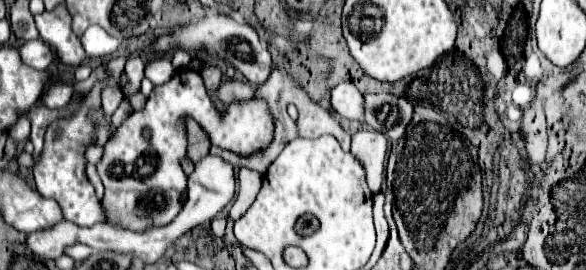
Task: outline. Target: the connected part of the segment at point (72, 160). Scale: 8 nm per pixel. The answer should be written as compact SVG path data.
M134 51L134 53L126 55L126 57L114 57L108 63L104 63L102 67L106 71L106 77L102 81L94 83L90 93L84 95L84 99L80 101L78 109L66 119L52 121L48 125L48 129L46 129L44 149L42 149L38 165L34 167L34 183L36 183L36 191L42 197L52 197L54 201L58 201L66 221L72 221L72 223L82 225L82 227L90 227L90 225L100 223L100 221L108 221L106 213L102 211L102 203L96 197L94 187L86 177L86 157L84 157L84 153L86 153L88 147L92 147L96 143L96 123L90 119L90 109L102 105L100 103L102 89L106 89L106 87L120 89L120 75L124 71L126 61L130 57L140 57L140 55L142 53Z

